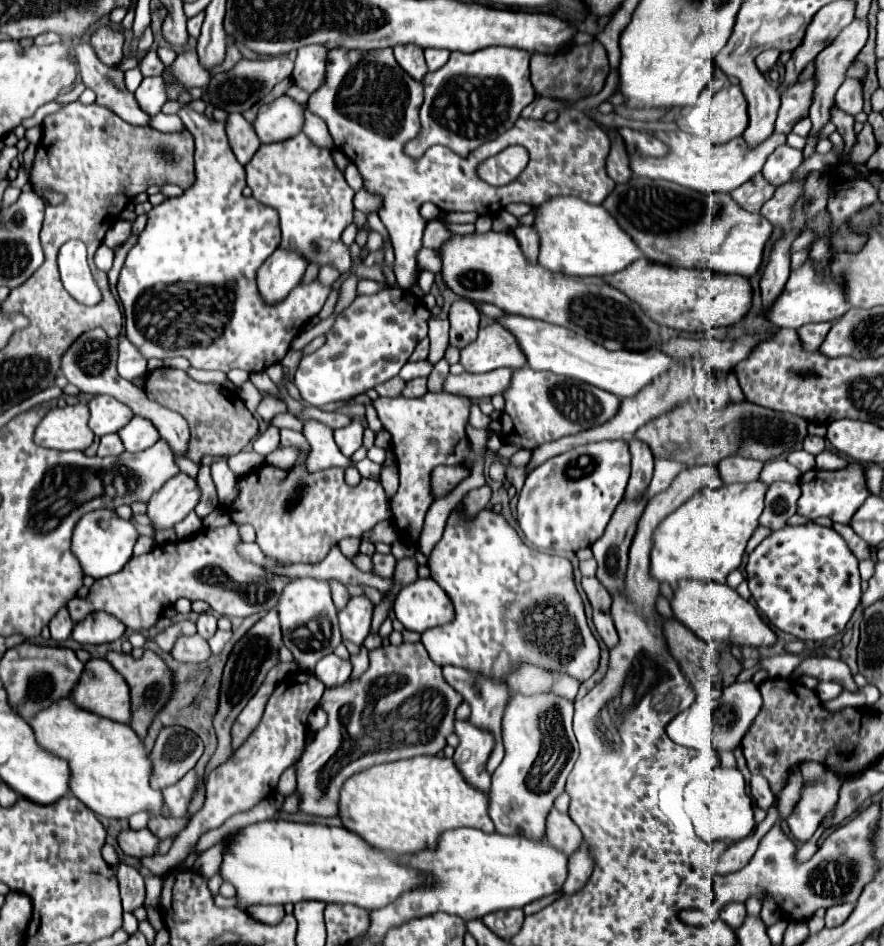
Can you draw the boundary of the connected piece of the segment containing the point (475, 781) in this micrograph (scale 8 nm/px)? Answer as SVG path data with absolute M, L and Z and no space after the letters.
M456 720L454 734L458 736L460 744L454 750L454 762L468 784L476 786L478 790L490 790L490 774L486 772L486 760L494 748L496 738L470 720Z

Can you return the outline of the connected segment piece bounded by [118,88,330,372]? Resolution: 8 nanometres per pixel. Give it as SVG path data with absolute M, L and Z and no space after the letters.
M186 88L178 94L176 102L182 104L178 116L196 142L196 182L182 196L168 198L148 212L148 224L138 244L126 256L118 278L118 296L126 314L126 336L144 358L184 356L198 370L230 372L242 368L246 372L262 372L286 356L296 332L300 334L308 320L322 310L330 286L314 278L310 284L300 282L282 302L264 302L262 294L258 294L256 272L278 248L278 214L270 206L242 196L244 166L230 148L226 124L194 112L188 106L192 96Z

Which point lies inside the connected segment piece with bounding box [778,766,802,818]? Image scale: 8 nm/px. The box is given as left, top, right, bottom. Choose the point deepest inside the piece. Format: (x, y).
(789, 797)

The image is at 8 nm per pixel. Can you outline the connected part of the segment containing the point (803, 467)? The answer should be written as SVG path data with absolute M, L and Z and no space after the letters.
M794 450L794 452L790 452L790 454L786 456L786 460L788 460L792 466L796 466L800 472L808 472L808 470L814 468L814 456L808 454L808 452L804 452L804 450Z

